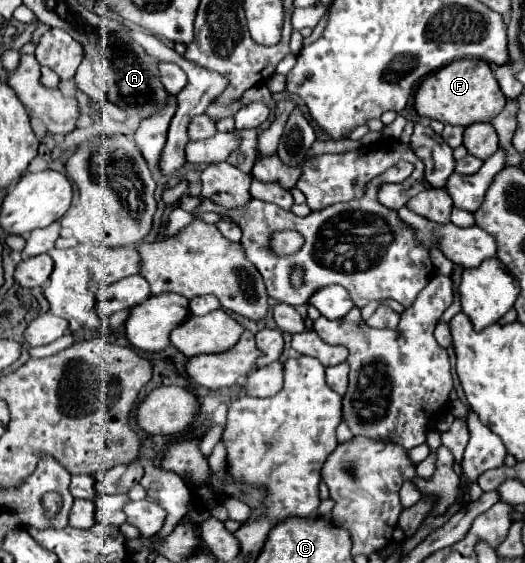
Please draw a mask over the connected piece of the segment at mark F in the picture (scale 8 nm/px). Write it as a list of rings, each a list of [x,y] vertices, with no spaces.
[[[454,60],[434,74],[426,76],[414,96],[414,108],[420,116],[440,120],[442,124],[470,126],[474,122],[492,122],[502,112],[506,98],[486,60]]]

